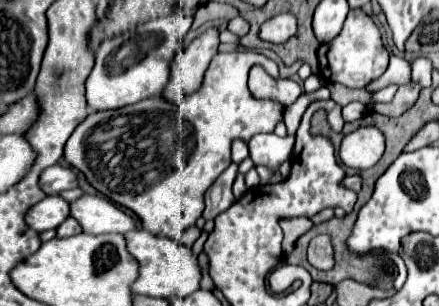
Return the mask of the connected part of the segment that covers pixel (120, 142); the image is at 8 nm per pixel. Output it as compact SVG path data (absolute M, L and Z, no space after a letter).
M256 51L216 53L210 61L204 81L198 91L184 97L180 105L164 101L164 97L148 97L134 105L126 105L110 111L92 111L76 127L64 147L64 159L82 171L88 183L116 201L122 207L134 211L144 229L158 237L174 239L186 227L194 225L204 211L204 193L220 177L220 173L232 163L230 143L232 139L248 141L256 133L272 133L276 123L282 121L282 105L274 101L258 101L248 91L248 71L252 65L262 65L272 77L278 77L278 65Z

